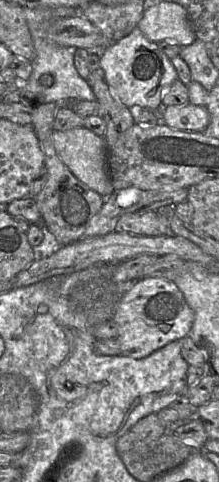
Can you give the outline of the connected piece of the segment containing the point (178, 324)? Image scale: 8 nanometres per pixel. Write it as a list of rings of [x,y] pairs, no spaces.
[[[143,277],[130,284],[112,318],[118,329],[121,354],[141,359],[172,341],[189,336],[194,323],[194,312],[174,281]]]

